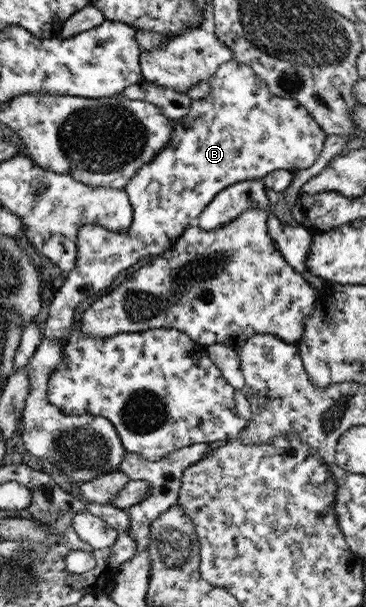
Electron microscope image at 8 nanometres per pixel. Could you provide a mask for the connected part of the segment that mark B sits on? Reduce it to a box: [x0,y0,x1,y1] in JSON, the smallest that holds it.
[46,58,326,338]

